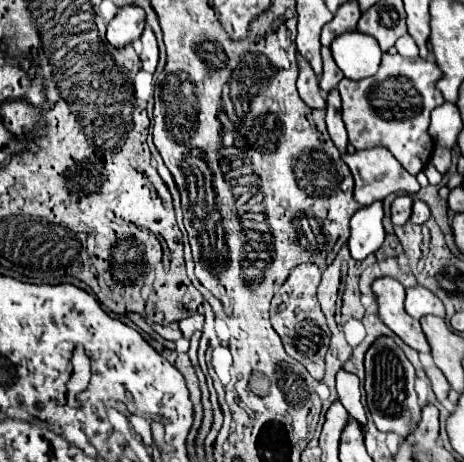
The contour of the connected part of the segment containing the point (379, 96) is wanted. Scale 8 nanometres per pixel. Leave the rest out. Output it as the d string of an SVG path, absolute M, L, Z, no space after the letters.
M383 54L379 72L371 78L359 82L343 78L337 90L343 102L341 116L349 142L357 150L383 146L409 174L419 174L431 160L435 148L435 142L429 136L429 116L433 108L445 102L441 90L437 88L441 78L443 72L433 60L405 58L399 54Z

